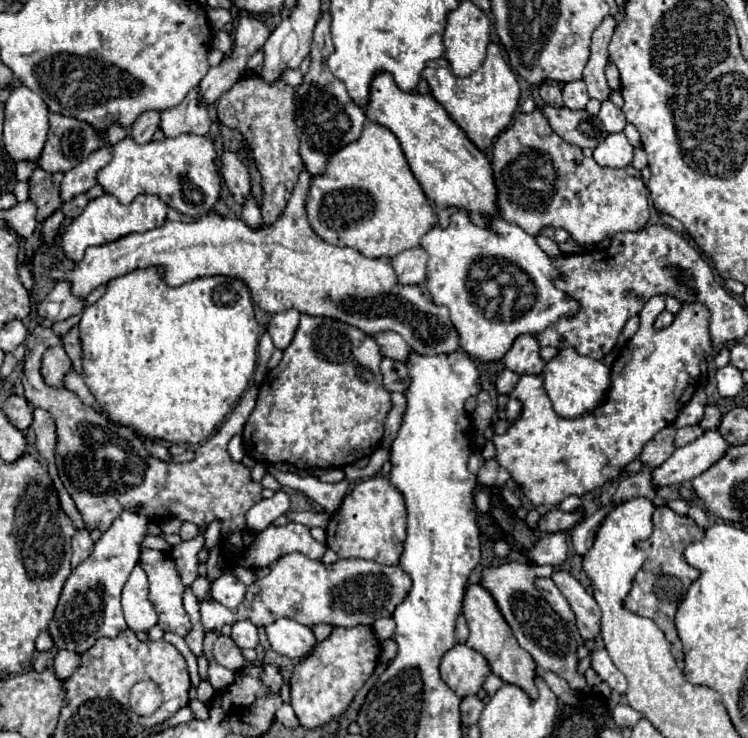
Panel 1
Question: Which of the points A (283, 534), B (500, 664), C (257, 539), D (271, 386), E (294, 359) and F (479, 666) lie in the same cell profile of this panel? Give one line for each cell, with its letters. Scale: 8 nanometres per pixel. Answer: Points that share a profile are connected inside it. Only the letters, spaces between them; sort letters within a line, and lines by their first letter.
A C
B
D E
F

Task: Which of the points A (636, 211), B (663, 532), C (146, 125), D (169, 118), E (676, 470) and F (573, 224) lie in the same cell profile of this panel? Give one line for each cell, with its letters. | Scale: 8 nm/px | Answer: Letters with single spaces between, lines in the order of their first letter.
A F
B
C
D
E

